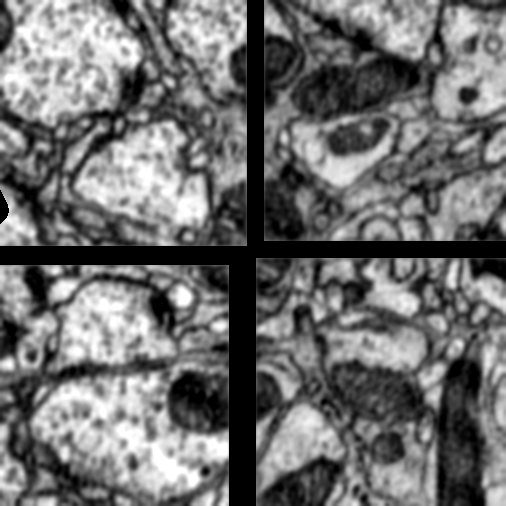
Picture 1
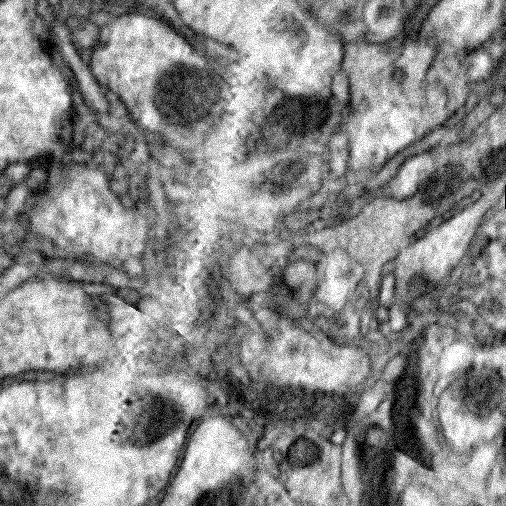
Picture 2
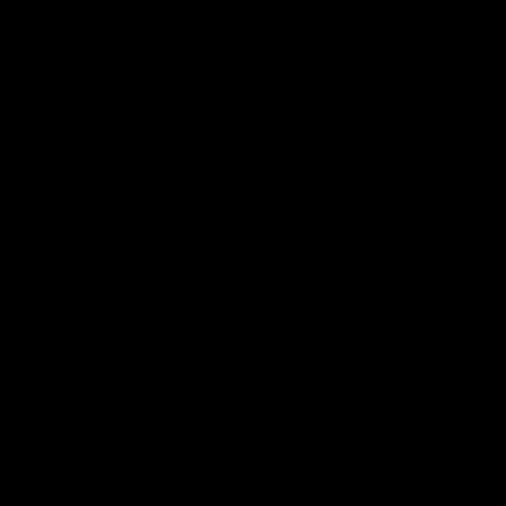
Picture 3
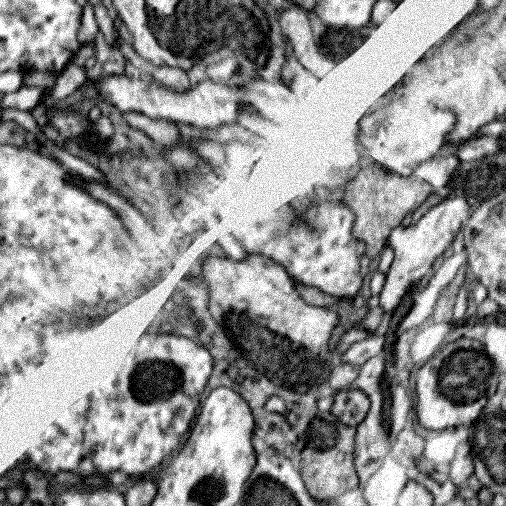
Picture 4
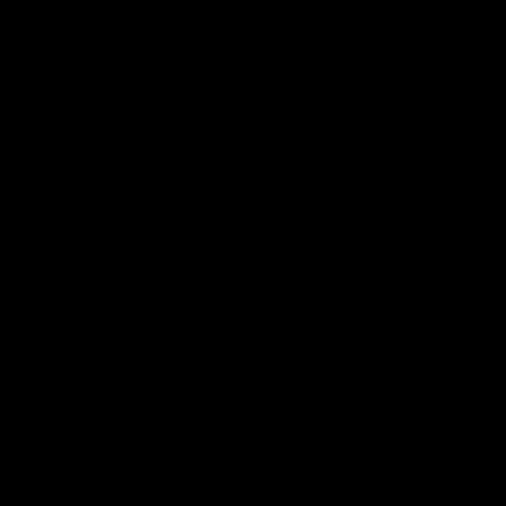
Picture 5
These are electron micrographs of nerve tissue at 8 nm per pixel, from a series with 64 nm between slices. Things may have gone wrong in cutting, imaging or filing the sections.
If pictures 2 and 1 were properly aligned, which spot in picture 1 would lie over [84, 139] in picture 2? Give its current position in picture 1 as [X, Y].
[150, 101]

